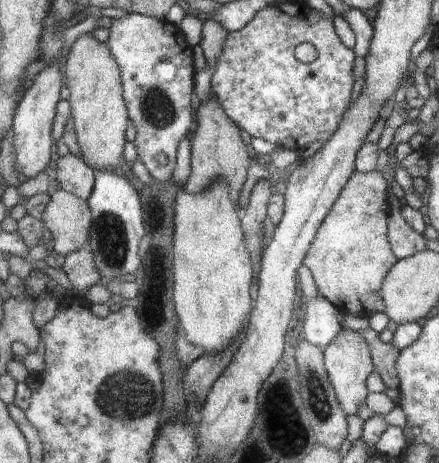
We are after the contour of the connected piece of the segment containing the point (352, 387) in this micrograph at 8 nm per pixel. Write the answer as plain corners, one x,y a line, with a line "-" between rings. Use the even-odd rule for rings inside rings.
340,324
339,331
322,351
323,363
326,365
328,376
335,388
341,407
348,417
356,415
358,406
365,402
364,398
369,393
366,390
366,378
372,372
372,358
370,358
371,349
367,340
361,335
360,331
343,327

